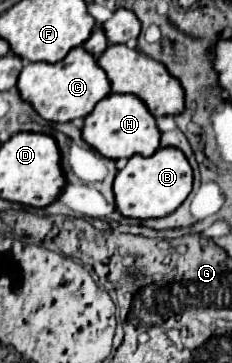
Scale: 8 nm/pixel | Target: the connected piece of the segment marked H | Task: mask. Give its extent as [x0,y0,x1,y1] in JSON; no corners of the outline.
[83,95,161,159]

